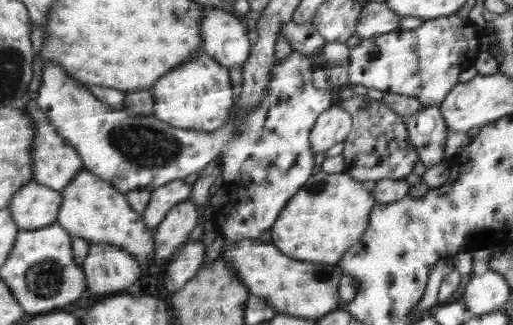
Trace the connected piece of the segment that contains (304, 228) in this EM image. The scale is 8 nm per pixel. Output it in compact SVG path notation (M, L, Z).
M325 170L315 173L315 179L299 191L299 199L291 199L287 215L279 219L279 227L271 231L272 243L283 254L296 260L336 264L343 253L355 245L369 225L369 213L375 205L369 184L355 180L347 172L329 174Z

